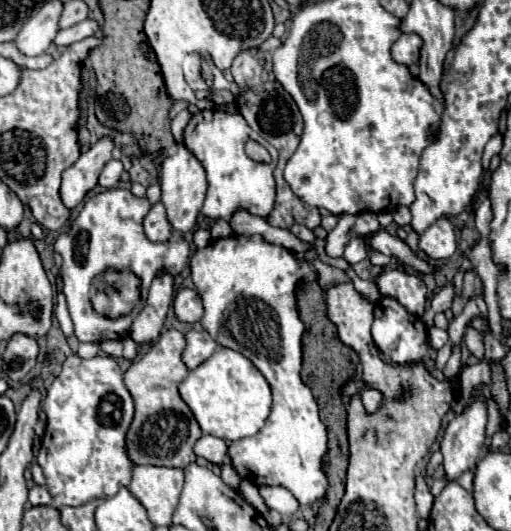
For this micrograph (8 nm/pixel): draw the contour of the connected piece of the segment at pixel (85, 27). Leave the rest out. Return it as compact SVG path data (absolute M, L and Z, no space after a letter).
M87 18L87 20L79 22L79 24L75 24L75 26L67 28L67 30L59 30L57 36L55 36L55 44L57 46L67 46L67 44L79 42L79 40L83 40L87 36L93 36L97 30L99 30L99 24L95 20L91 20L91 18Z

